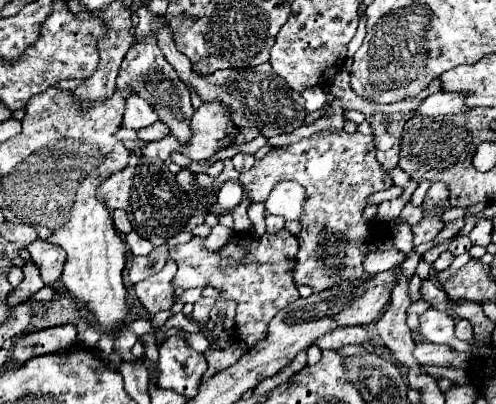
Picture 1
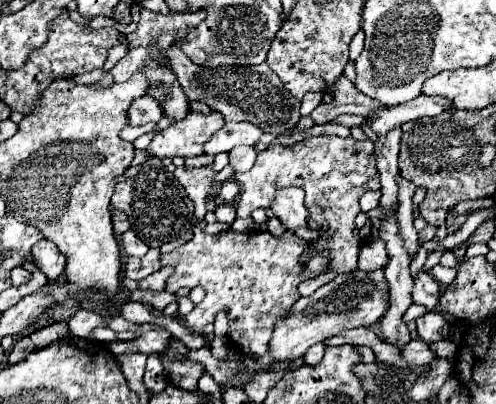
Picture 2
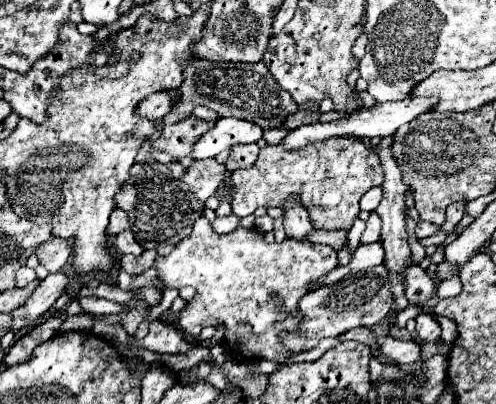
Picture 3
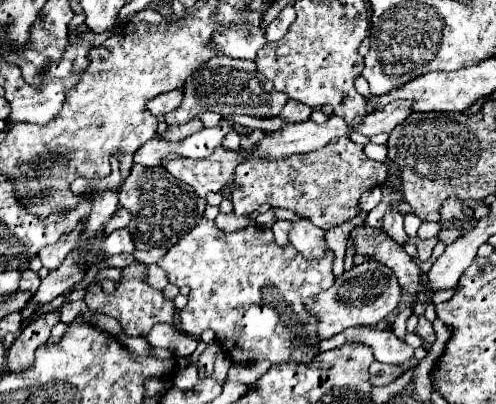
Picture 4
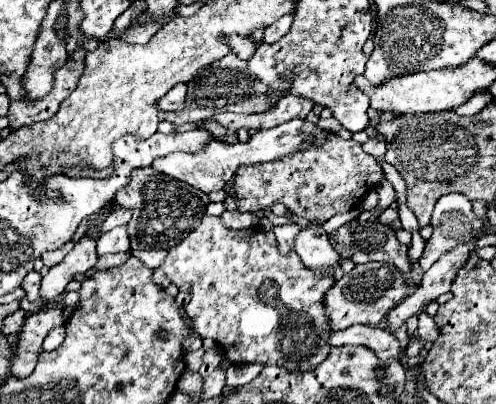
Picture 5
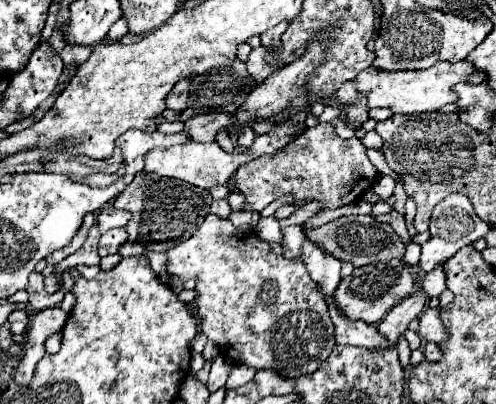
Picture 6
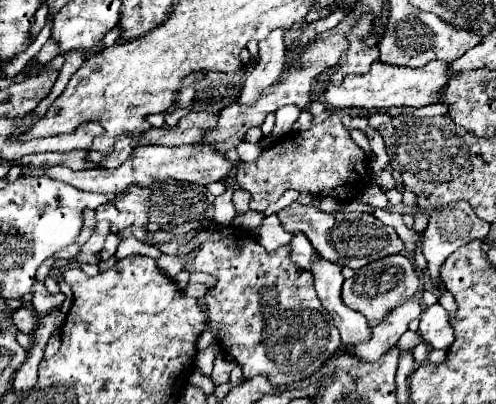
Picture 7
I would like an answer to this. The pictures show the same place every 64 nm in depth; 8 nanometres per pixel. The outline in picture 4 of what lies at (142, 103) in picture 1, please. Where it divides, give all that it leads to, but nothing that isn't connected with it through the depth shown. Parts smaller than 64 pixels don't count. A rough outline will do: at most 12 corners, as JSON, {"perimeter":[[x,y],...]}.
{"perimeter":[[166,92],[148,102],[148,112],[164,116],[178,108],[182,92]]}

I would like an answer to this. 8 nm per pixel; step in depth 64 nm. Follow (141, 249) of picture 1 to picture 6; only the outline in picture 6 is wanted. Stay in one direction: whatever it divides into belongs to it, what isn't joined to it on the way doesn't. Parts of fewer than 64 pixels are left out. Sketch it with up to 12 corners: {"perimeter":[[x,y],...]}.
{"perimeter":[[124,228],[100,236],[98,252],[116,254],[128,240]]}

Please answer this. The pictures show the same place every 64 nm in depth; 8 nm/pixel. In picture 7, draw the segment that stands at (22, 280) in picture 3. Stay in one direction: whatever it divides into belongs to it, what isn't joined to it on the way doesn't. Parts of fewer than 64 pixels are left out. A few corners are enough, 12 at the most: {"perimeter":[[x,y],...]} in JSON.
{"perimeter":[[34,280],[32,308],[46,314],[60,308],[64,294],[50,294],[44,282]]}

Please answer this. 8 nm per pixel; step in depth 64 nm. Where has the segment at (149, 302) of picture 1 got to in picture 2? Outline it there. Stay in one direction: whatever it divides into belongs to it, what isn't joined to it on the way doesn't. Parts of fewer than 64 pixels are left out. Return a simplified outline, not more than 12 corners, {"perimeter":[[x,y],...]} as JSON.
{"perimeter":[[172,268],[140,280],[138,290],[162,292]]}

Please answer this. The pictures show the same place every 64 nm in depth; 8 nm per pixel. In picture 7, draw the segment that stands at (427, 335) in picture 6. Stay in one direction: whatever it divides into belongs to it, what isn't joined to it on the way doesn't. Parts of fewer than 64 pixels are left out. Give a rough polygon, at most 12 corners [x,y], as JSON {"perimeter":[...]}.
{"perimeter":[[440,304],[420,316],[418,334],[446,350],[454,340],[448,312]]}

